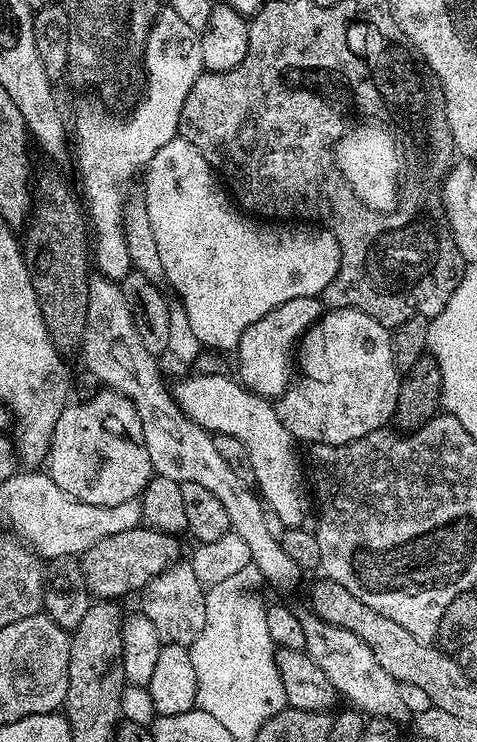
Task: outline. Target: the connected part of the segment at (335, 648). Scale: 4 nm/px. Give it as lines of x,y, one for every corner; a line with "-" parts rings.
315,614
301,615
300,621
302,630
306,630
304,651
310,658
314,658
314,662
318,662
318,667
326,674
326,678
334,682
337,693
343,699
345,696
351,707
363,712
365,717
390,718
401,726
407,725
407,720
409,723
410,713
402,702
401,684
390,678
390,674
382,670
382,666
378,666
378,658
374,658
374,650
370,650
370,646
366,646
366,642
358,638
358,634
345,628
334,628

